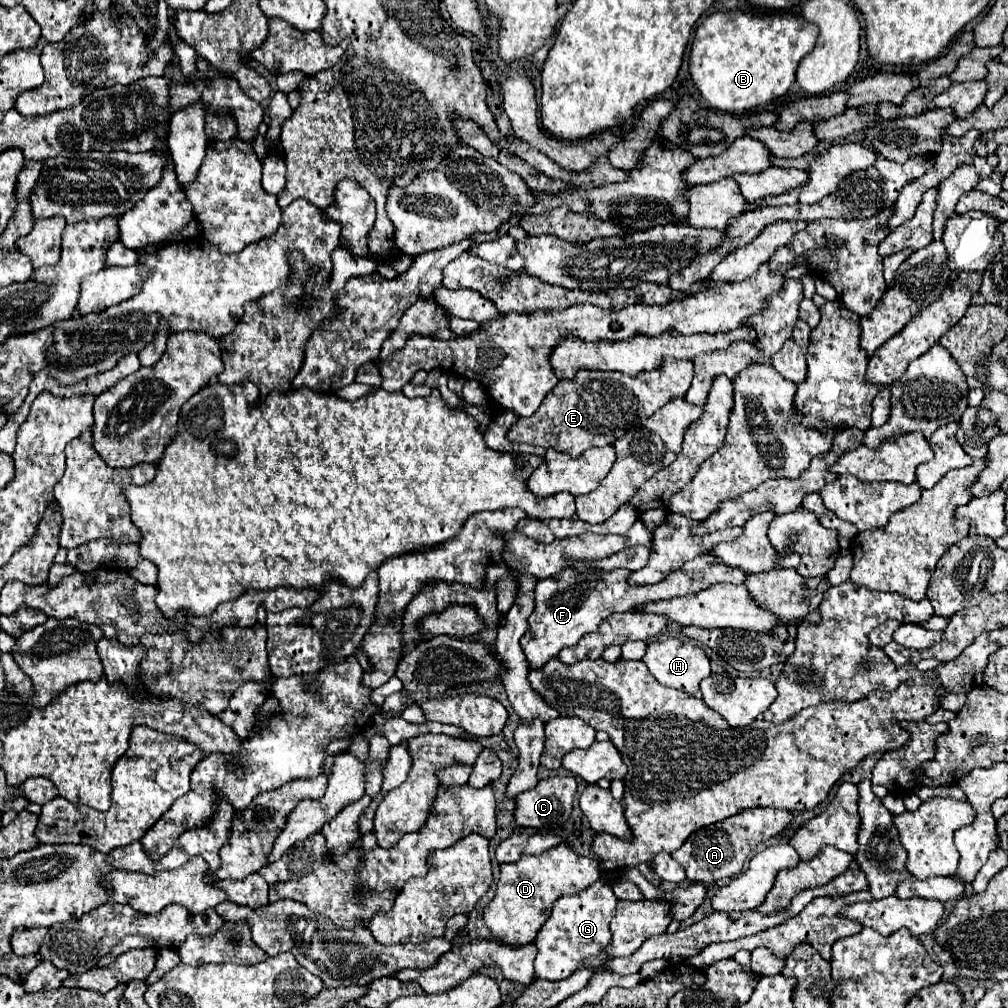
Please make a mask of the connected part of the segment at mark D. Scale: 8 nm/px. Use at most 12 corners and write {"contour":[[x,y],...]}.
{"contour":[[560,843],[500,865],[484,921],[510,945],[536,939],[552,903],[600,877]]}

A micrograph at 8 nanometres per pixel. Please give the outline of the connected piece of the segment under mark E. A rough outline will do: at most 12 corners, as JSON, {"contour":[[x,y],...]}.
{"contour":[[692,361],[560,379],[510,441],[580,457],[692,383]]}

